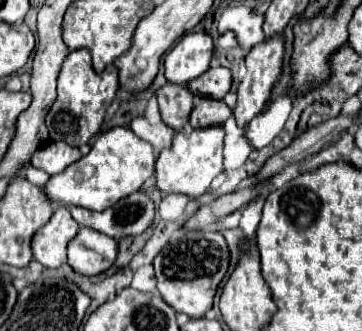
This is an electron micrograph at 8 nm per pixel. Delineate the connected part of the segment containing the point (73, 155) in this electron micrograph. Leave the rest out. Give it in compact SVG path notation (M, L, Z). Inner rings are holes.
M49 141L33 153L30 163L49 175L55 175L79 159L81 159L81 151L77 147L71 147L65 141Z

